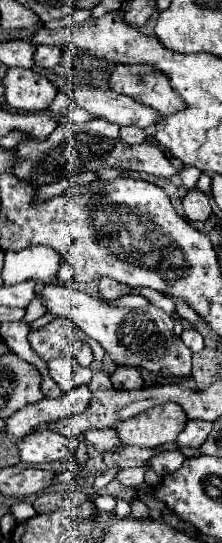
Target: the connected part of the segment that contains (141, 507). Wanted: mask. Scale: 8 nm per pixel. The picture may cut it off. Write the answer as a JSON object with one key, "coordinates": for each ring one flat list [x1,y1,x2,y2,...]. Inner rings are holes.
{"coordinates":[[134,499,132,503,130,503,130,507,132,507,132,513,130,513,130,517,132,519,150,519,150,509,148,509,148,505,144,503,144,501,140,501,140,499]]}

